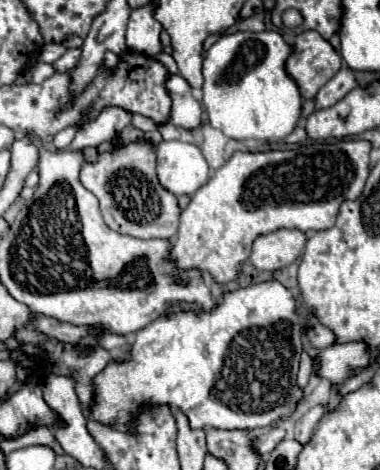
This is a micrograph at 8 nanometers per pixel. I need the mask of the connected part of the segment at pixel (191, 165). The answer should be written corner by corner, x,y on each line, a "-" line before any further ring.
172,140
158,146
156,174
174,196
192,196
208,180
208,172
210,168
194,144

